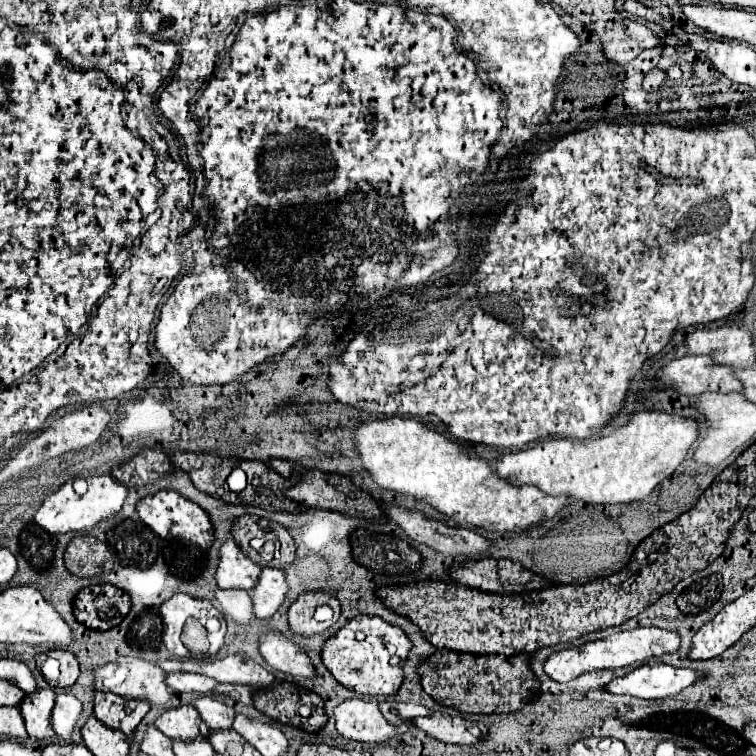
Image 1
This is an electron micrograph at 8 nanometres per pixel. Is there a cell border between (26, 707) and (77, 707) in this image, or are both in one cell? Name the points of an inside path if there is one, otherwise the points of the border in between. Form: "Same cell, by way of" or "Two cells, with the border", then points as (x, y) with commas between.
Two cells, with the border (56, 694), (51, 724), (53, 725), (53, 730), (55, 731), (55, 734), (57, 734), (58, 736), (58, 740)

